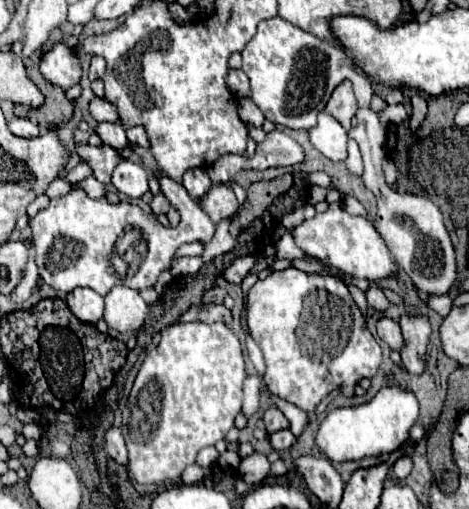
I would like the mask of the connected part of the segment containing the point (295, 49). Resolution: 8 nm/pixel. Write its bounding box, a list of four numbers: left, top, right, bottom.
[243,17,373,129]

